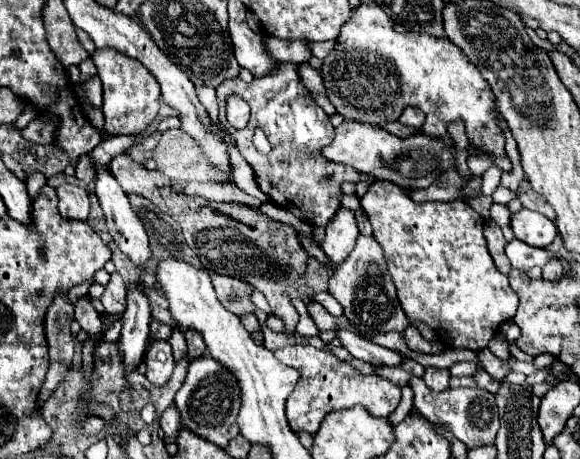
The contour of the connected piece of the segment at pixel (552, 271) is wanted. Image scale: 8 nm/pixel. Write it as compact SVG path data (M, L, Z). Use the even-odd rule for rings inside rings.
M556 258L548 260L548 264L542 268L542 276L546 280L560 280L564 276L564 268L562 268L560 260L556 260Z

